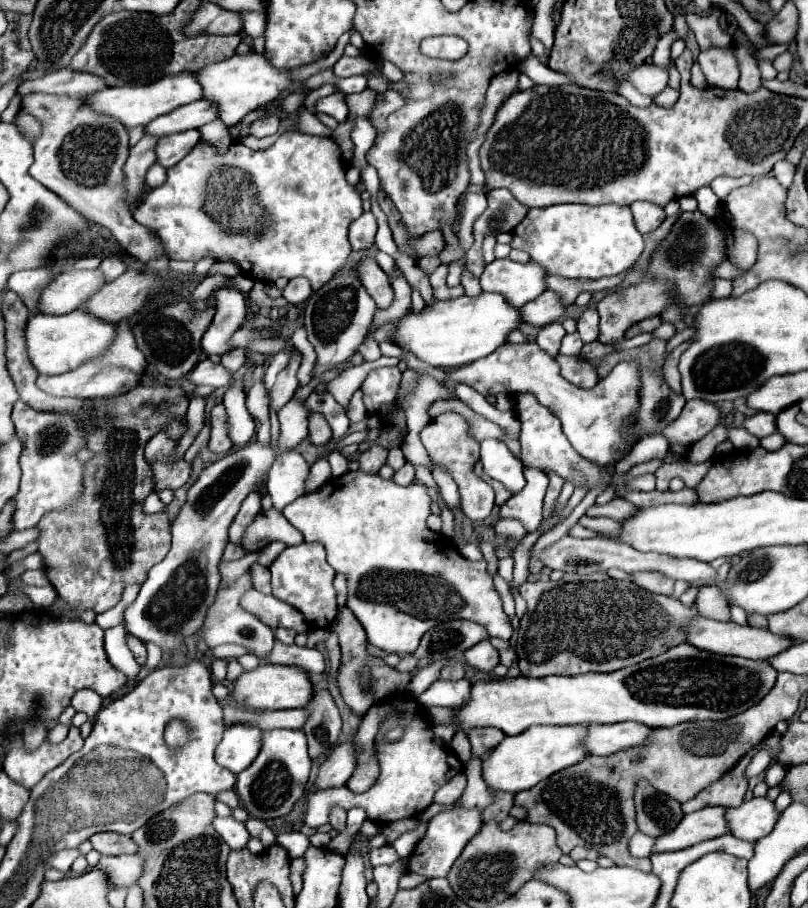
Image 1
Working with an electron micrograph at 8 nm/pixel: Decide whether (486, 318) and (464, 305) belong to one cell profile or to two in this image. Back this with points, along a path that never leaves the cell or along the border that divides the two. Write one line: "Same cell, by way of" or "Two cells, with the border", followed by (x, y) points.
Same cell, by way of (473, 318)

